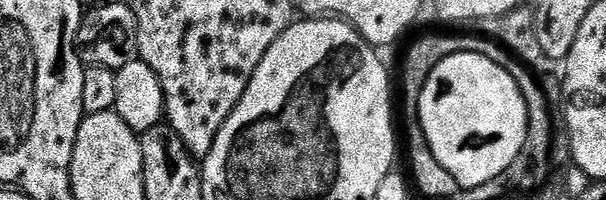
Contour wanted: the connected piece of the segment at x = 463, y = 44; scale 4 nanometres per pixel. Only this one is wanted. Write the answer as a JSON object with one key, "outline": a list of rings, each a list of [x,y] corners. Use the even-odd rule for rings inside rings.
{"outline":[[[479,34],[473,36],[420,36],[408,48],[408,53],[403,53],[402,68],[404,64],[404,96],[406,99],[413,101],[416,95],[419,95],[422,86],[426,82],[426,78],[430,78],[430,74],[434,70],[434,66],[438,66],[438,62],[442,62],[442,58],[450,58],[459,52],[480,52],[486,58],[490,58],[490,62],[494,62],[498,66],[502,66],[502,70],[506,70],[510,74],[510,78],[514,78],[514,82],[518,86],[518,90],[524,96],[524,100],[536,100],[536,122],[544,122],[547,120],[550,105],[547,98],[544,97],[543,90],[540,88],[540,81],[529,69],[525,68],[511,52],[500,47],[495,40],[486,40]]]}

